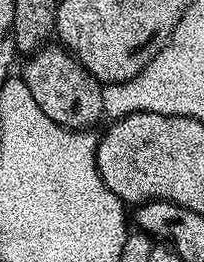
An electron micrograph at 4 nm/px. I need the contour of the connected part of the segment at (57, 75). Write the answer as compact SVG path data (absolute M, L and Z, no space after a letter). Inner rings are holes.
M45 46L39 48L36 52L31 53L27 57L28 60L22 69L22 75L26 86L30 90L30 95L34 98L34 102L38 102L38 107L42 109L48 117L54 118L54 122L58 122L58 126L63 128L71 128L73 130L88 130L102 120L104 111L102 110L102 85L81 66L75 55L69 54L63 47Z

